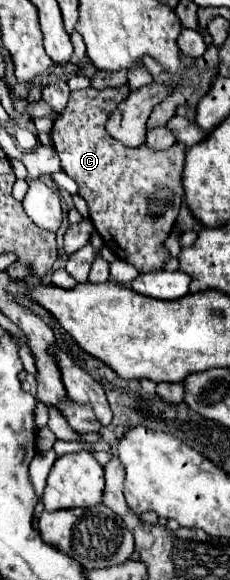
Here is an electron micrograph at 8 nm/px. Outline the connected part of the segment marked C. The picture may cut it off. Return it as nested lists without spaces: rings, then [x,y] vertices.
[[[127,86],[107,88],[107,90],[87,88],[87,90],[71,92],[65,112],[53,124],[51,138],[61,158],[61,168],[67,176],[71,176],[79,184],[79,196],[87,200],[91,222],[101,234],[105,246],[109,246],[119,260],[133,264],[139,272],[155,272],[155,270],[163,270],[165,264],[169,262],[169,250],[165,248],[165,240],[169,238],[181,208],[181,198],[183,198],[181,174],[183,174],[185,146],[173,144],[167,152],[151,152],[145,144],[139,148],[127,148],[117,140],[111,140],[103,124],[109,112],[115,110],[115,106],[127,94],[129,94]]]

